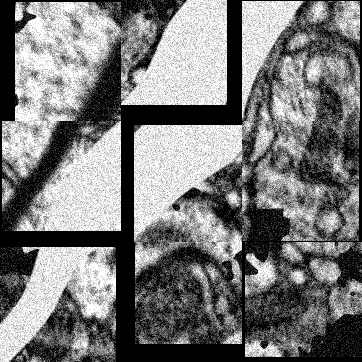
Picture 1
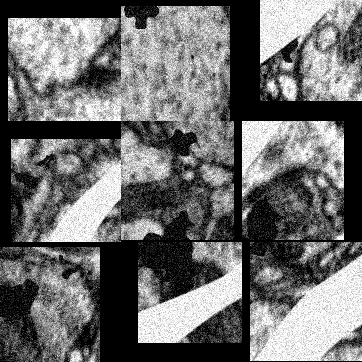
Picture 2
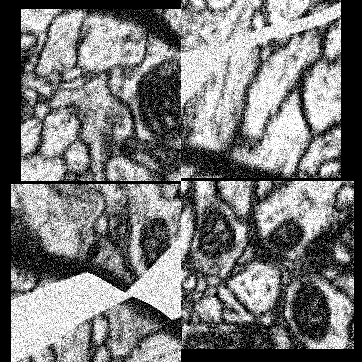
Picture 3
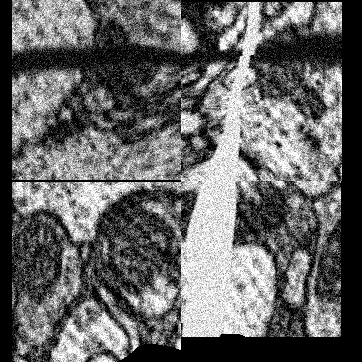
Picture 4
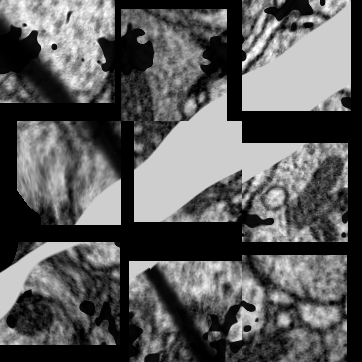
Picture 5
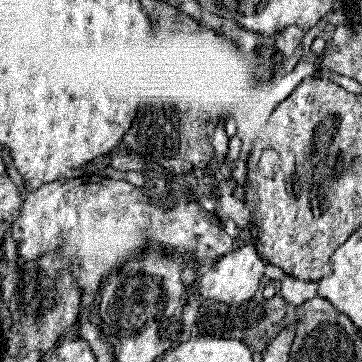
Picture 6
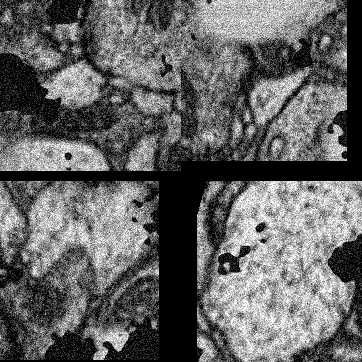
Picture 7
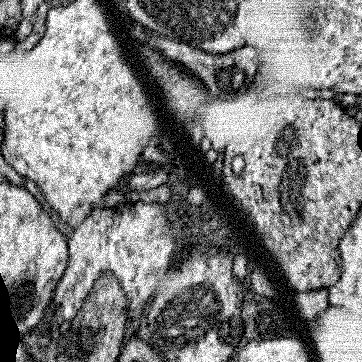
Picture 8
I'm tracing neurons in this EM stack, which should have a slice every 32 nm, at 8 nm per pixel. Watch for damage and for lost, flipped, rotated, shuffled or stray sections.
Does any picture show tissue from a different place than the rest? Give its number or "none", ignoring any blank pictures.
3

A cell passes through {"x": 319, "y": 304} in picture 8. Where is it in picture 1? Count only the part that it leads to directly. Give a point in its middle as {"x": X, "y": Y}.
{"x": 328, "y": 271}

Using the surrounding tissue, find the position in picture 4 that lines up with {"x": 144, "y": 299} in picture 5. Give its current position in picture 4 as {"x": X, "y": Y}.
{"x": 56, "y": 204}

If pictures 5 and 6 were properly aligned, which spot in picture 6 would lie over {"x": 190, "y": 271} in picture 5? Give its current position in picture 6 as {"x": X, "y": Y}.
{"x": 159, "y": 221}

